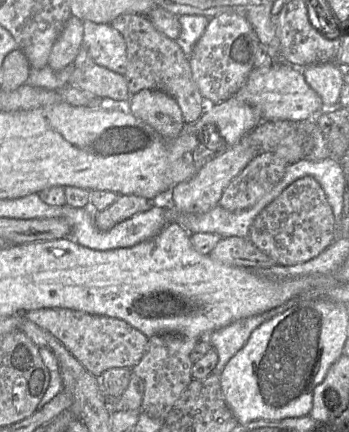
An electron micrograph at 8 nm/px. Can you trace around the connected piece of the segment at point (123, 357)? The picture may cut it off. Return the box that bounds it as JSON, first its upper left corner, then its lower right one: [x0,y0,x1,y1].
[24,308,148,377]

